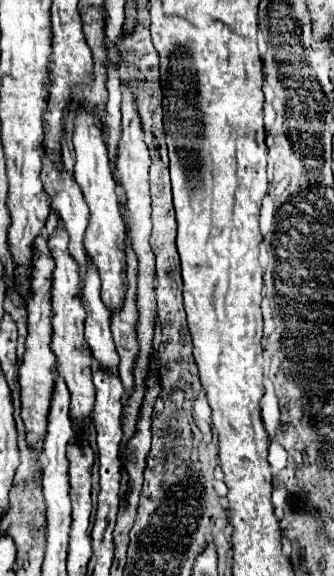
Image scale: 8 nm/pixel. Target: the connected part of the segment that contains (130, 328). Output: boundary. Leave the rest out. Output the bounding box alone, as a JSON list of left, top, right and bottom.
[111,243,139,405]

